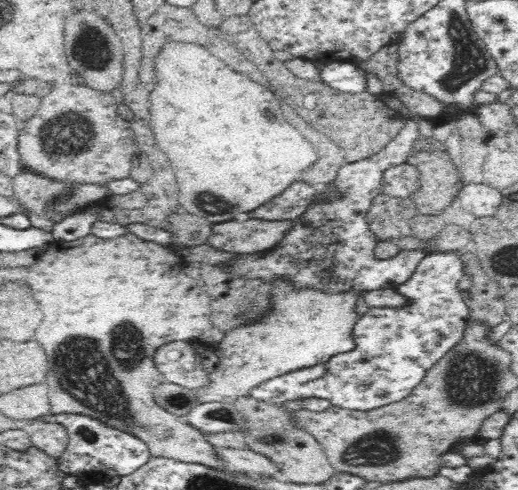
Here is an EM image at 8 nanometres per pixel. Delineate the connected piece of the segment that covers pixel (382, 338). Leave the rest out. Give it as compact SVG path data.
M461 249L426 254L413 276L407 282L396 286L396 291L410 300L409 304L397 308L368 307L368 312L362 314L355 323L354 337L357 346L352 351L332 356L327 364L296 370L262 382L250 390L250 395L257 400L275 405L281 405L289 400L324 398L329 400L332 406L360 411L384 408L408 397L412 388L420 384L428 370L463 338L470 308L458 287L465 269L462 256Z

